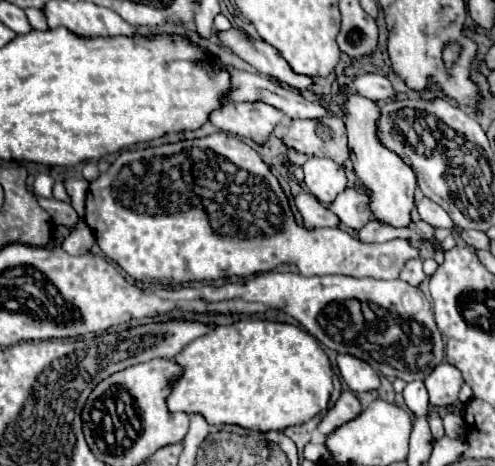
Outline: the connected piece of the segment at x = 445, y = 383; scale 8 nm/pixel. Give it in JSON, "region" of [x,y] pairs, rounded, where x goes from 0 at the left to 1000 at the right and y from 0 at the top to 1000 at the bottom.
{"region":[[[893,777],[869,798],[857,824],[865,833],[869,867],[881,876],[897,876],[925,858],[925,841],[933,828],[933,803],[913,781]]]}

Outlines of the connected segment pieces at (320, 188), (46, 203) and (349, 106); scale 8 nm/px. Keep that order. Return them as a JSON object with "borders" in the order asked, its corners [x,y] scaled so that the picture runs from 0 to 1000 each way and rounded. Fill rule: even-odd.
{"borders":[[[[622,339],[610,356],[618,403],[651,433],[671,438],[679,421],[699,403],[695,356],[667,339]]],[[[73,421],[77,433],[81,433],[81,442],[105,464],[105,472],[113,476],[113,481],[125,481],[125,485],[149,485],[158,472],[162,472],[162,464],[141,446],[141,438],[125,438],[125,433],[113,433],[109,425],[101,425],[101,429],[85,429],[85,425]]],[[[707,206],[699,215],[699,275],[703,275],[703,309],[711,326],[715,369],[727,382],[727,395],[747,425],[747,451],[764,476],[792,489],[828,485],[840,378],[836,365],[824,352],[816,352],[816,343],[808,343],[808,335],[784,326],[784,318],[776,318],[760,300],[760,249],[764,249],[764,227],[752,215],[731,206]]]]}

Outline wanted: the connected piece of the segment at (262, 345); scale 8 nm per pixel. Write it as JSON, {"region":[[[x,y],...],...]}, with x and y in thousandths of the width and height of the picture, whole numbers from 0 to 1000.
{"region":[[[489,682],[465,700],[440,700],[416,721],[396,725],[356,777],[372,790],[364,815],[352,820],[339,850],[343,884],[408,888],[420,910],[477,910],[513,927],[578,923],[582,914],[614,910],[642,884],[663,876],[671,845],[671,785],[642,730],[606,700],[545,687]]]}

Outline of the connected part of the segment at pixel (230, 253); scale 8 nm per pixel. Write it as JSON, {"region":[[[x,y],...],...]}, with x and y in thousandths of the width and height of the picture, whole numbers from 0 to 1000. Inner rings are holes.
{"region":[[[436,283],[436,288],[424,288],[416,296],[368,300],[368,305],[356,305],[356,309],[331,309],[331,313],[319,313],[319,318],[251,322],[234,339],[234,348],[218,361],[218,369],[202,373],[190,391],[182,391],[182,403],[178,403],[178,416],[174,416],[174,464],[170,464],[170,472],[182,485],[182,494],[190,498],[190,506],[194,506],[194,524],[202,528],[202,536],[222,558],[230,558],[271,601],[315,605],[315,609],[368,609],[368,605],[412,605],[412,601],[440,601],[440,597],[465,597],[465,592],[505,592],[505,588],[545,584],[549,575],[558,575],[570,562],[594,562],[610,592],[695,588],[695,592],[711,592],[711,597],[747,592],[747,597],[792,601],[792,597],[804,597],[808,579],[816,575],[816,567],[824,558],[844,558],[848,554],[844,532],[828,515],[796,511],[796,515],[776,519],[776,524],[727,524],[715,506],[707,506],[703,498],[695,498],[687,489],[618,489],[618,485],[602,485],[598,472],[594,472],[594,459],[586,451],[582,425],[578,425],[574,408],[566,403],[558,378],[545,369],[545,356],[533,352],[533,343],[525,339],[525,330],[509,313],[501,313],[485,296],[477,296],[469,288],[453,288],[453,283]],[[412,446],[432,446],[432,489],[428,489],[424,468],[420,468]]]}

